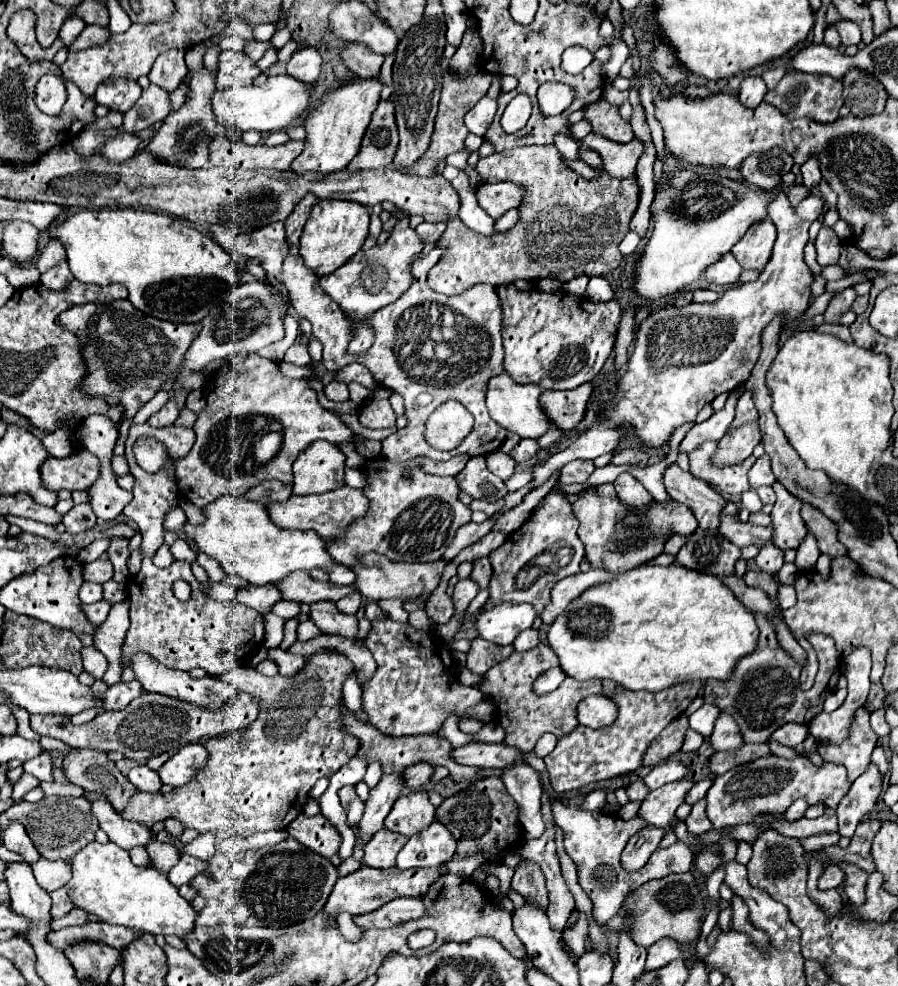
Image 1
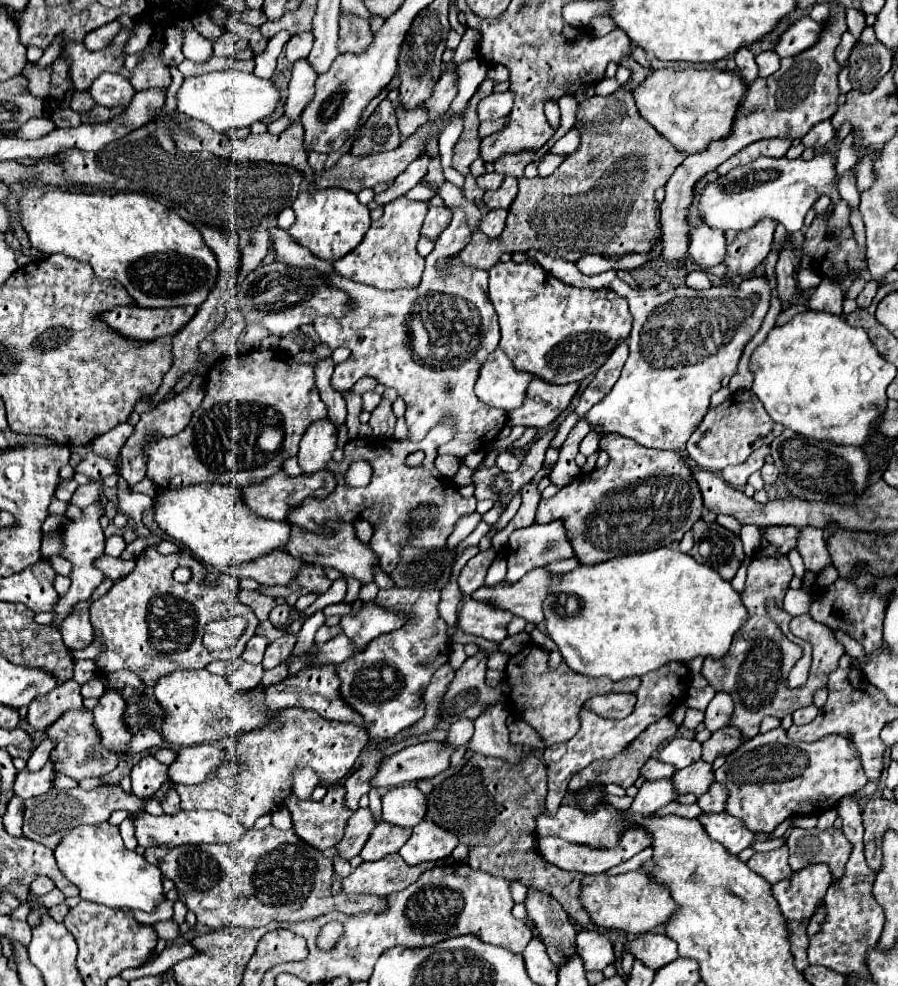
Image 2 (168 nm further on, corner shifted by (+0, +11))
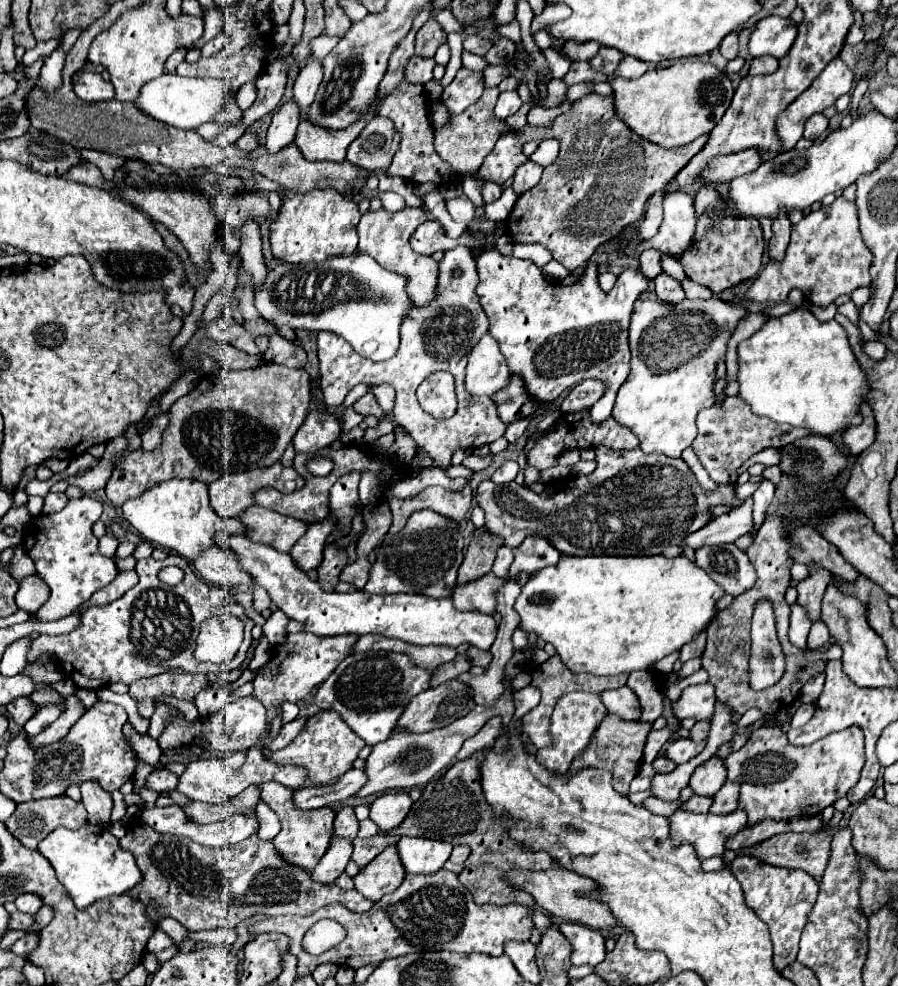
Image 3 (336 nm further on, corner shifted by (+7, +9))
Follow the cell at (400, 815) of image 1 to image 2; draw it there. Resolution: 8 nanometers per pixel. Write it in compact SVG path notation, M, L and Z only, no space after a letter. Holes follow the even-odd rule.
M399 785L383 795L383 821L399 827L415 827L427 813L425 795L417 785Z

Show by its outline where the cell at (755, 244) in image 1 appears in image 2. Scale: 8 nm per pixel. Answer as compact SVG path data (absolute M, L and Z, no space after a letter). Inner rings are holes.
M763 219L757 225L739 231L735 239L731 241L731 233L727 231L727 253L723 263L727 265L727 275L747 275L751 273L773 247L773 233L775 233L775 221Z

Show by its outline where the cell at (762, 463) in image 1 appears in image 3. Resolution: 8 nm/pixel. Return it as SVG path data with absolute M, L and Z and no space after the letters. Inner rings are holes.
M762 479L760 485L758 485L758 489L756 489L756 493L754 493L752 497L754 497L754 523L756 523L754 529L752 529L752 533L756 533L758 527L760 527L762 521L764 521L764 511L766 511L766 507L772 503L774 483L772 483L770 479Z

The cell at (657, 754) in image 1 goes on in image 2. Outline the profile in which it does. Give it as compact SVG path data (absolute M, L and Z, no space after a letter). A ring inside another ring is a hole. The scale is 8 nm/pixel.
M663 717L663 719L655 721L655 723L651 723L639 737L635 737L635 741L631 741L631 745L623 753L619 753L619 757L593 761L591 765L587 765L579 773L575 773L573 779L571 779L569 791L577 793L577 791L581 791L585 787L591 787L591 785L607 785L607 783L617 783L617 785L621 785L625 789L631 787L637 781L637 777L639 777L639 769L653 757L653 753L659 749L659 745L665 743L665 741L669 741L669 739L673 739L675 733L677 733L677 725L669 717Z

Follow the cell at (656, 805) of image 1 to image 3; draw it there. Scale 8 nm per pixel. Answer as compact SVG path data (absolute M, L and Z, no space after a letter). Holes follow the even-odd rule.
M712 757L700 767L696 767L688 785L696 795L714 795L724 785L724 781L726 781L726 769L722 765L722 759Z

